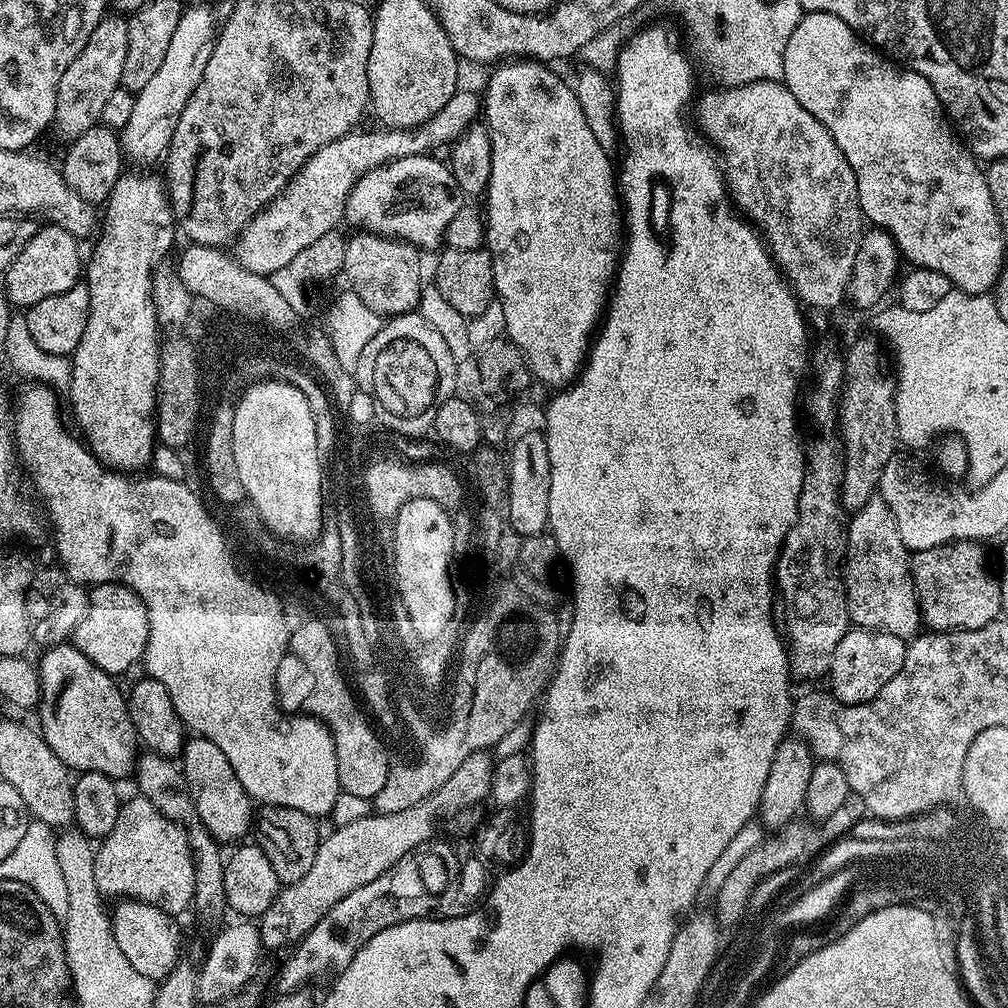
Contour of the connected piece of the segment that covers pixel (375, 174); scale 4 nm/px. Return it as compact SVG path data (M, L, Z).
M432 154L398 158L358 178L348 195L344 220L352 223L353 229L377 232L427 250L432 244L432 220L447 217L453 211L452 196L444 185L452 183L451 167Z

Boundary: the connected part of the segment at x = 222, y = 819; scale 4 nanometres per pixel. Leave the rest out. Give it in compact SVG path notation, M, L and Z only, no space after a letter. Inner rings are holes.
M193 735L185 743L182 767L190 794L196 799L196 812L208 833L217 842L243 841L247 837L244 835L250 832L254 824L254 801L242 782L238 782L238 774L234 774L234 766L230 766L226 754L222 754L222 750L218 750L218 746L214 746L214 742L206 737Z

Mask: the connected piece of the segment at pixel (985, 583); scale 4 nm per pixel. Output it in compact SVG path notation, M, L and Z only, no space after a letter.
M955 540L932 549L922 549L911 557L912 585L916 588L916 600L920 604L920 618L931 631L956 632L959 628L978 630L1001 615L1000 581L988 569L984 548L983 543L974 540Z

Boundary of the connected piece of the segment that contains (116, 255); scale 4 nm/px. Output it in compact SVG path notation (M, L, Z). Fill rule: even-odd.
M125 171L118 178L118 182L113 186L112 192L108 195L106 209L108 208L108 225L104 228L104 233L100 236L100 241L96 244L96 249L92 252L92 257L86 260L86 283L90 294L90 314L86 322L86 330L82 334L82 342L78 342L75 352L70 357L72 365L72 381L66 386L72 398L72 412L76 415L78 423L84 427L84 432L88 435L86 439L87 447L93 456L101 464L112 470L144 470L149 467L154 456L154 449L157 447L157 393L160 386L160 350L161 329L156 323L156 307L152 297L152 274L153 271L161 267L164 255L172 248L172 243L178 237L178 221L172 214L172 201L169 200L166 191L166 184L159 175L151 176L148 172L128 172Z

